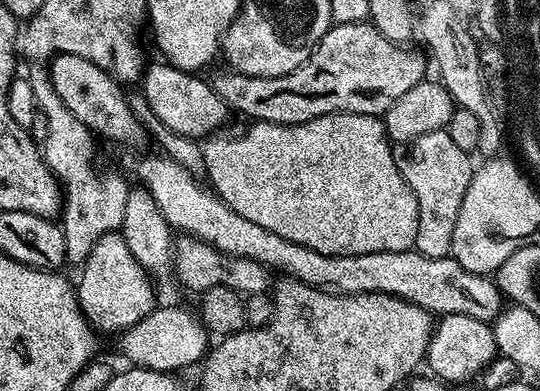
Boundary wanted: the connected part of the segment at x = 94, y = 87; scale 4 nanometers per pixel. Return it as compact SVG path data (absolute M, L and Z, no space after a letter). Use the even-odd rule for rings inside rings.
M58 52L52 57L46 71L54 94L58 94L58 98L62 98L62 106L66 106L66 110L70 110L70 114L74 118L78 118L93 134L96 133L99 137L100 135L105 136L106 139L125 144L128 148L136 148L144 138L146 139L144 125L132 112L132 108L127 105L125 89L113 80L106 70L102 70L102 66L94 66L94 62L90 62L90 58L78 58L78 54Z

